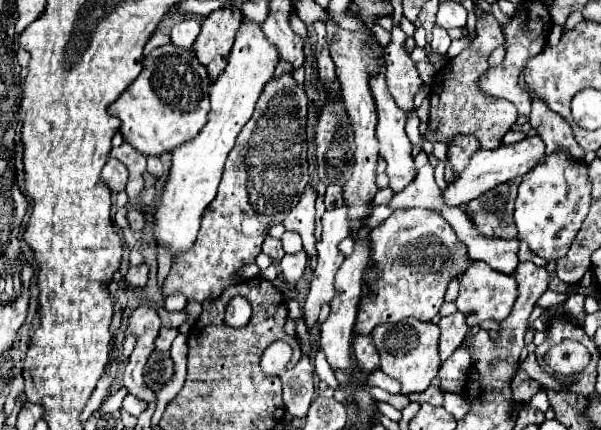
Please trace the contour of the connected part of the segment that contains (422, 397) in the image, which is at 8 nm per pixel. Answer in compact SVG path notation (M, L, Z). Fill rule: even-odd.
M429 386L425 392L413 392L409 394L411 402L419 402L419 404L433 404L433 406L443 406L443 394L439 392L439 388Z

